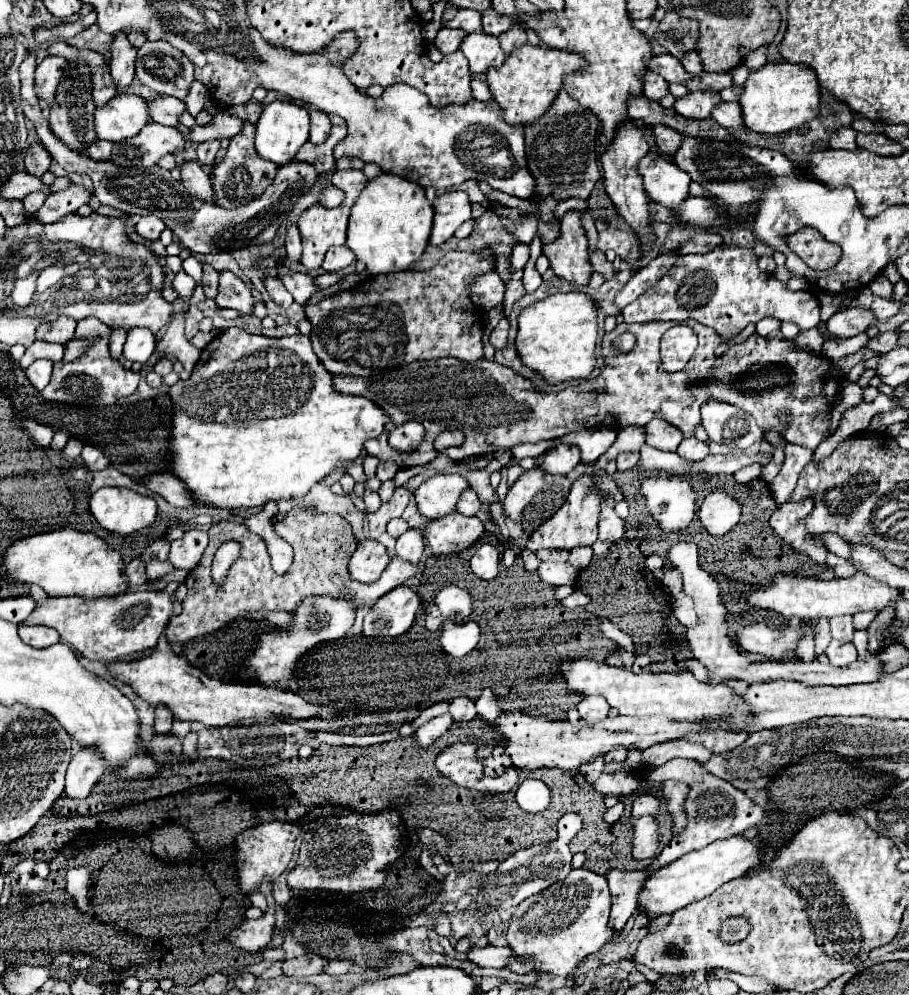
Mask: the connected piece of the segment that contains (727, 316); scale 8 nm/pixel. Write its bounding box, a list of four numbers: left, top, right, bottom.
[622,243,820,339]

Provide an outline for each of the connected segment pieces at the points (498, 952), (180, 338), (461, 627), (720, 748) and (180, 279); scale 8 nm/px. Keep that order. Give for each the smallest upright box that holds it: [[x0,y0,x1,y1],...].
[[466,945,514,969],[158,311,200,373],[440,620,480,658],[686,729,748,753],[172,269,198,311]]

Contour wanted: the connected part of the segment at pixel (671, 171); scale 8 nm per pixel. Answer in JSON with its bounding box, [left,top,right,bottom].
[638,153,690,209]

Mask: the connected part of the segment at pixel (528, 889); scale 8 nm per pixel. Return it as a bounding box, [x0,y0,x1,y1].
[474,813,582,915]

